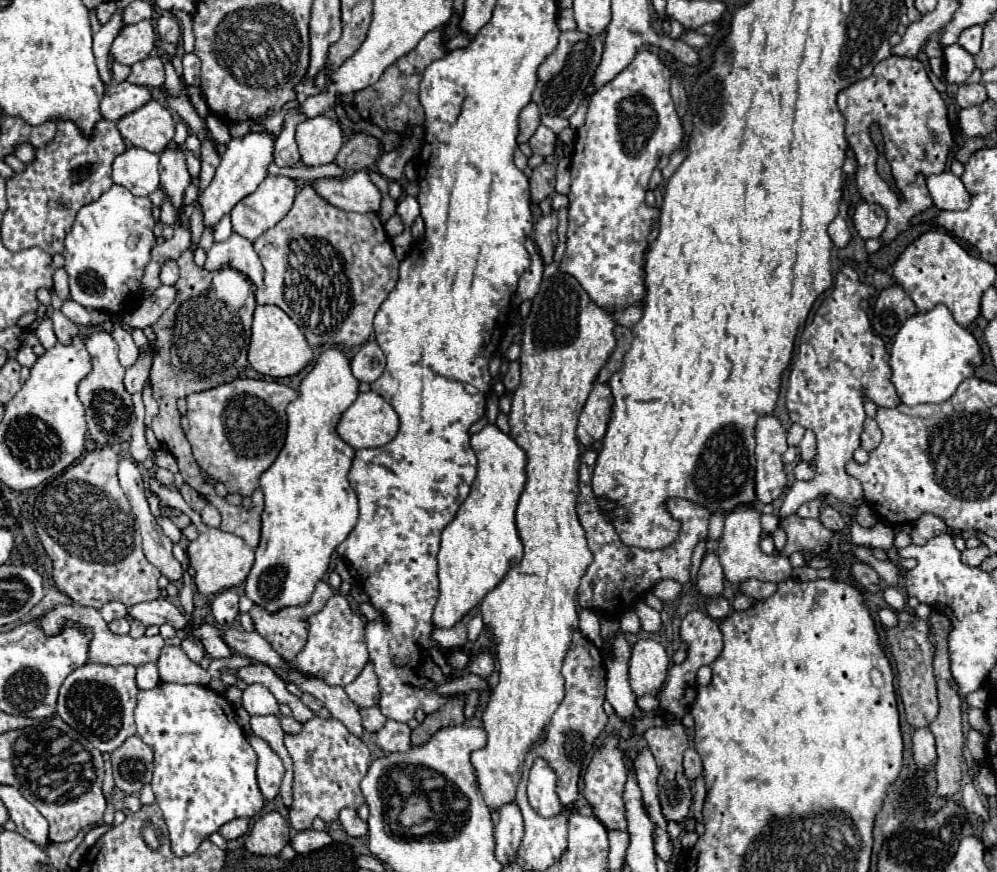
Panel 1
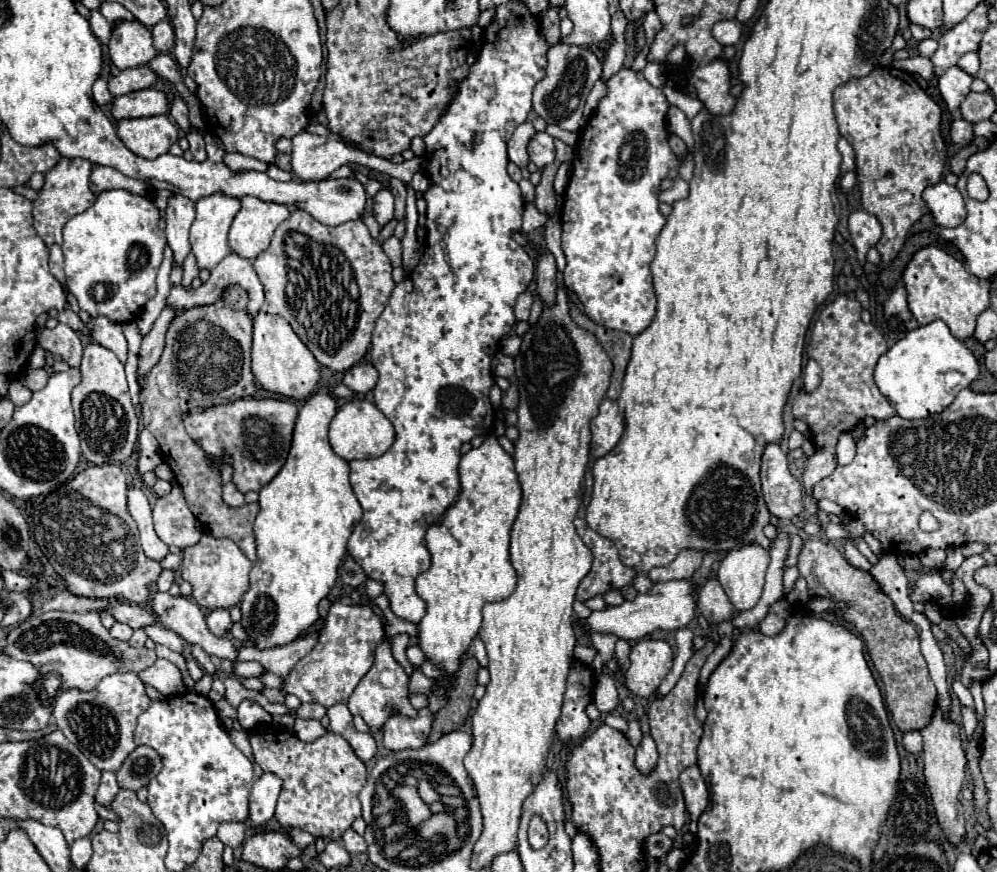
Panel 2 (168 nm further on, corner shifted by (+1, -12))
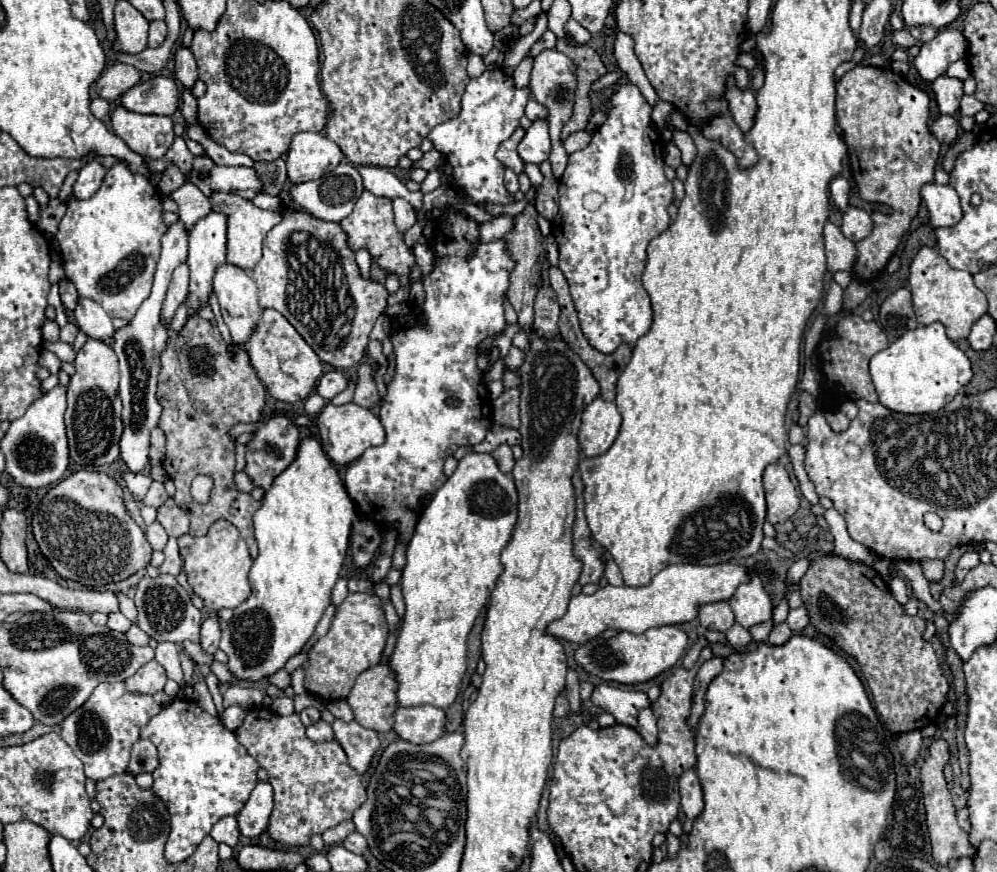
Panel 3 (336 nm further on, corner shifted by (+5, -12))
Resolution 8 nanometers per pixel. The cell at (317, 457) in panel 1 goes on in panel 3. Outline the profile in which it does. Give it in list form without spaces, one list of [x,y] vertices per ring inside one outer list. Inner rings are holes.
[[[314,435],[304,437],[294,461],[274,479],[272,487],[262,497],[262,507],[254,513],[254,533],[260,553],[248,575],[252,595],[234,609],[234,617],[228,623],[228,629],[222,631],[220,641],[220,649],[228,655],[228,669],[234,677],[250,681],[270,677],[310,639],[322,613],[330,605],[330,591],[344,565],[354,517],[354,503],[348,497],[334,463],[328,459]]]

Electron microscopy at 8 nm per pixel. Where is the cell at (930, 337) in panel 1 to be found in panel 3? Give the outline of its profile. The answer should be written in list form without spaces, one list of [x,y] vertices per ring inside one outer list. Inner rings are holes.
[[[942,323],[918,325],[870,359],[870,375],[884,407],[896,413],[924,415],[940,411],[972,379],[970,359],[944,333]]]

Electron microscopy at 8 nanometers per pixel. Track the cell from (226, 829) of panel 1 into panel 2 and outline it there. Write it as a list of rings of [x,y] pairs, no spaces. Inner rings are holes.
[[[230,821],[230,823],[222,823],[222,827],[218,827],[216,837],[218,837],[224,845],[230,845],[232,849],[236,849],[236,847],[242,845],[242,841],[244,841],[244,831],[246,831],[246,825],[244,825],[244,823]]]

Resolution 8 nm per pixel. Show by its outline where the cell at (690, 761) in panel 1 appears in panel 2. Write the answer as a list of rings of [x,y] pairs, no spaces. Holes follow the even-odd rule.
[[[696,765],[682,771],[680,785],[682,785],[682,791],[684,791],[686,809],[688,809],[690,817],[692,819],[698,819],[702,815],[702,811],[710,803],[710,793],[708,793],[706,781],[702,779],[702,775],[700,775],[700,771],[698,771]]]

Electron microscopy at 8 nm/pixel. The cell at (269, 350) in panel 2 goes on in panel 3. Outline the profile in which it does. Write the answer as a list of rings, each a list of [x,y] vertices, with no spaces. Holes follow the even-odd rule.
[[[264,309],[254,333],[250,335],[244,347],[258,379],[274,399],[286,403],[302,401],[312,393],[318,377],[322,375],[322,363],[312,351],[312,347],[296,333],[288,319],[284,315],[278,315],[278,311],[274,309]]]

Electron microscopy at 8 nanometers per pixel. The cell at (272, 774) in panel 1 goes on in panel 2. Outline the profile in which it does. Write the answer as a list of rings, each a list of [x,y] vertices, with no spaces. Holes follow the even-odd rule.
[[[264,773],[254,783],[250,793],[250,815],[248,815],[248,823],[252,827],[260,827],[272,819],[280,789],[282,789],[282,779],[272,773]]]

